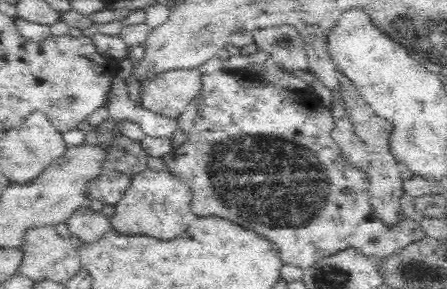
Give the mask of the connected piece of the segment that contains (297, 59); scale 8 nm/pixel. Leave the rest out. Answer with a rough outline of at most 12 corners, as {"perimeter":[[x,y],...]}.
{"perimeter":[[297,28],[252,32],[254,43],[286,71],[310,70]]}

